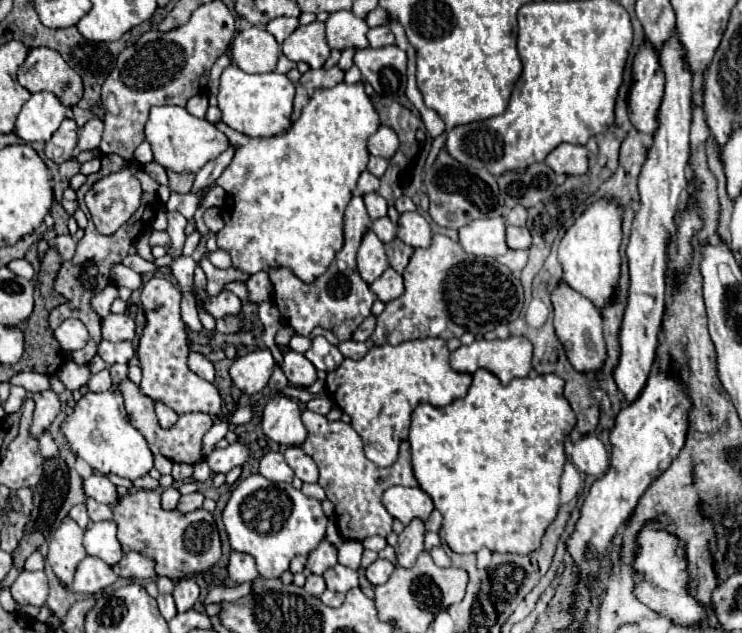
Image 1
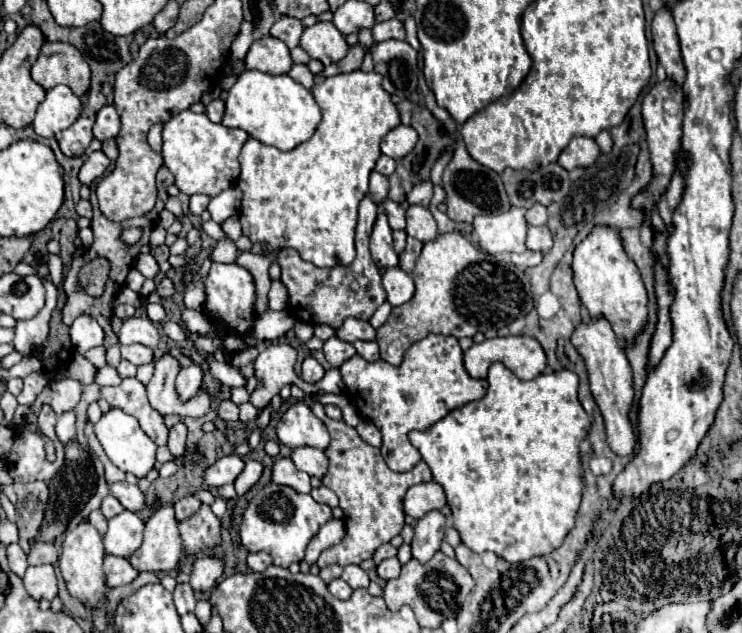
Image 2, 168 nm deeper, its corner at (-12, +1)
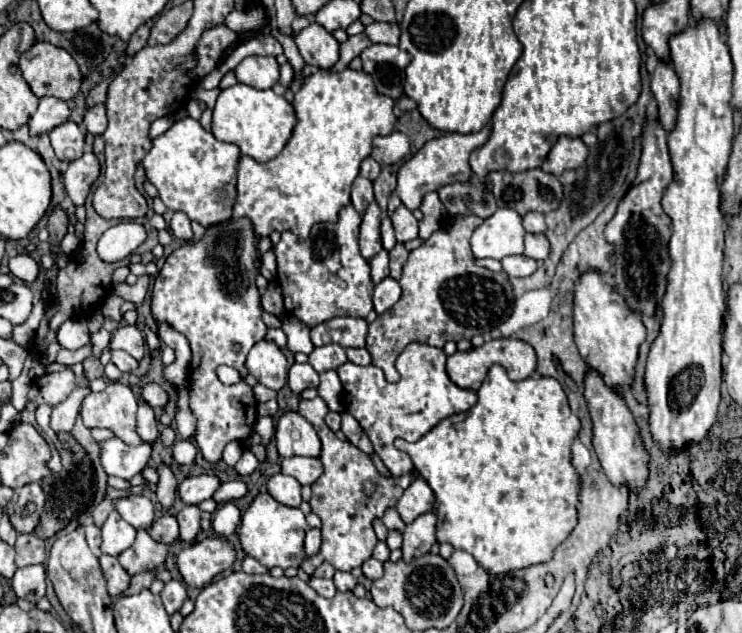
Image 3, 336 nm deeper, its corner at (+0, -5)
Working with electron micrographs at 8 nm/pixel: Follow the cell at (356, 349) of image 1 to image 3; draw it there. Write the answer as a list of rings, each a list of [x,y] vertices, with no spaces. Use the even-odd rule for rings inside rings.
[[[346,348],[346,354],[352,364],[370,364],[370,354],[366,348]]]

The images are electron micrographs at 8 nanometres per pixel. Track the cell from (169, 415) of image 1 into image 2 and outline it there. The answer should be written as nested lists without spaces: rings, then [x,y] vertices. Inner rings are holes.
[[[180,422],[170,430],[170,438],[168,438],[168,448],[170,454],[174,456],[174,462],[178,462],[178,458],[184,456],[186,452],[186,426]]]

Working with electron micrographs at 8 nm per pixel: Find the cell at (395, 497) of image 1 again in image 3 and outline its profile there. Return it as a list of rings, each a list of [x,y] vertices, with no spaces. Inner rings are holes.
[[[416,478],[396,504],[396,510],[404,520],[404,524],[414,522],[420,514],[426,514],[432,508],[434,508],[434,492],[424,478]]]

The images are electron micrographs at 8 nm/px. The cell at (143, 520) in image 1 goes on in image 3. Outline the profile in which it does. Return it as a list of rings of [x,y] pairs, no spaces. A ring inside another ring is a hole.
[[[186,506],[178,514],[180,524],[180,540],[182,542],[194,542],[196,534],[200,532],[200,508],[198,506]]]

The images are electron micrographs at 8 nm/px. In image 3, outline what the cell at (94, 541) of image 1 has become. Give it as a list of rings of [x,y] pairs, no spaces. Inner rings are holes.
[[[114,510],[108,520],[102,524],[102,552],[110,556],[120,556],[126,548],[134,544],[136,530],[120,518],[120,514]]]

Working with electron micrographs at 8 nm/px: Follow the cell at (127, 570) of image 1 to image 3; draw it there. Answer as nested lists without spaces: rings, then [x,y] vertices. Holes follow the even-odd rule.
[[[138,530],[136,534],[136,542],[124,550],[118,560],[124,566],[124,570],[134,576],[140,572],[148,572],[148,570],[158,570],[164,566],[166,558],[168,558],[168,544],[162,544],[158,540],[154,540],[148,530]]]

